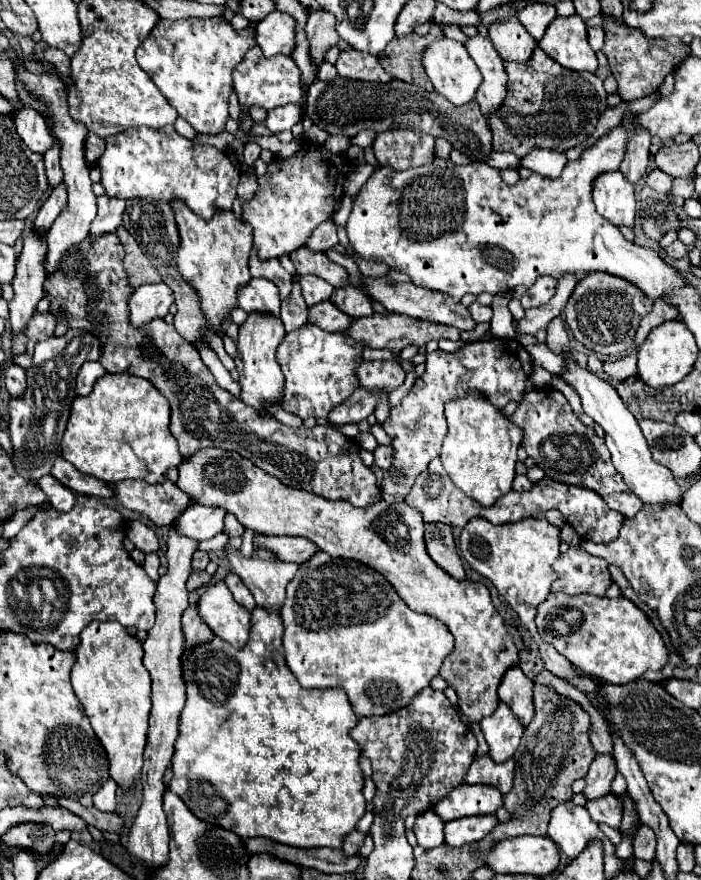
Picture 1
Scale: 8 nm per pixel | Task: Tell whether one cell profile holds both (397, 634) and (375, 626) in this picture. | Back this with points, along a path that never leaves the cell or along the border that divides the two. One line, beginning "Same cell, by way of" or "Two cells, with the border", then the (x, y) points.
Same cell, by way of (379, 630)

